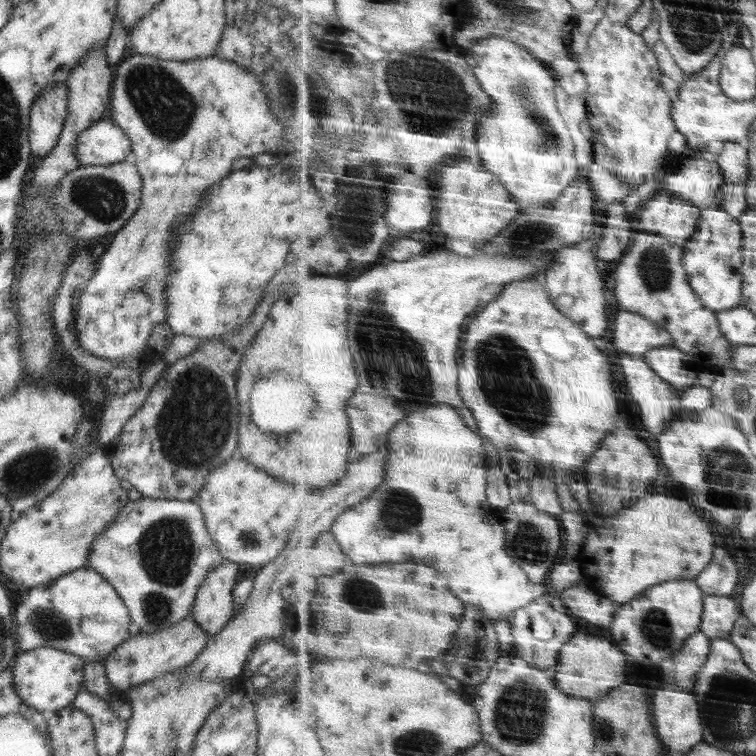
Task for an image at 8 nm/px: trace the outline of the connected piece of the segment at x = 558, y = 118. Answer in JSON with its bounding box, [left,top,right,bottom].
[464,37,580,210]

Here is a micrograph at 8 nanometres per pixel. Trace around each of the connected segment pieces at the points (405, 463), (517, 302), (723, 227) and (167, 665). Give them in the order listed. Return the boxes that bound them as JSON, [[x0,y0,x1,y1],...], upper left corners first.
[[330,404,554,621],[459,279,618,468],[683,206,745,311],[103,616,212,697]]

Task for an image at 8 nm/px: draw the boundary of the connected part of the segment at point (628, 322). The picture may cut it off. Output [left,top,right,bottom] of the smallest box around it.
[616,310,675,356]

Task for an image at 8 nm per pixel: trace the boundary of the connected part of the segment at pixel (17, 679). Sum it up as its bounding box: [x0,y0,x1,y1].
[11,646,87,713]

